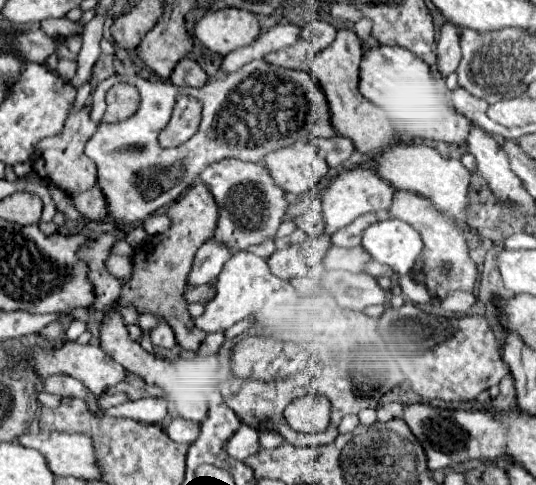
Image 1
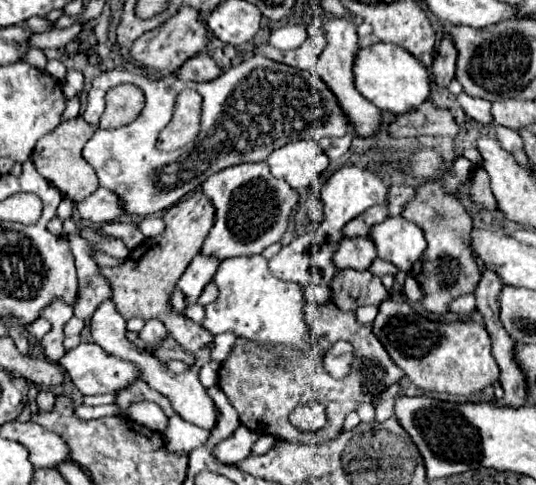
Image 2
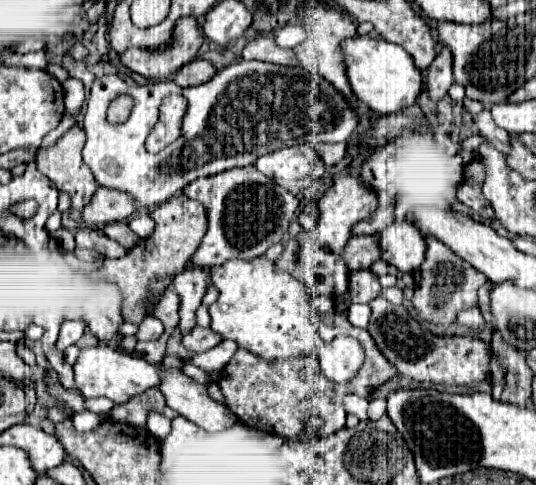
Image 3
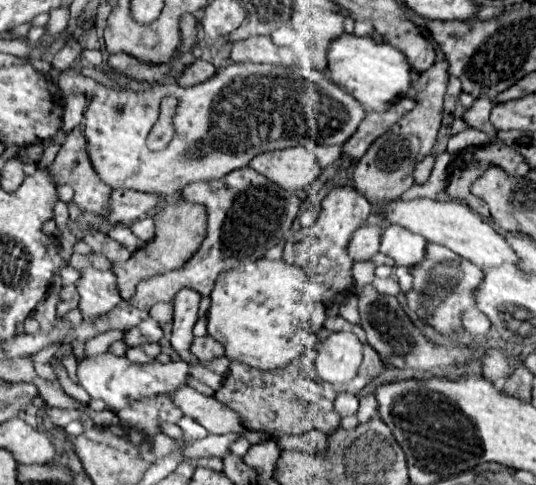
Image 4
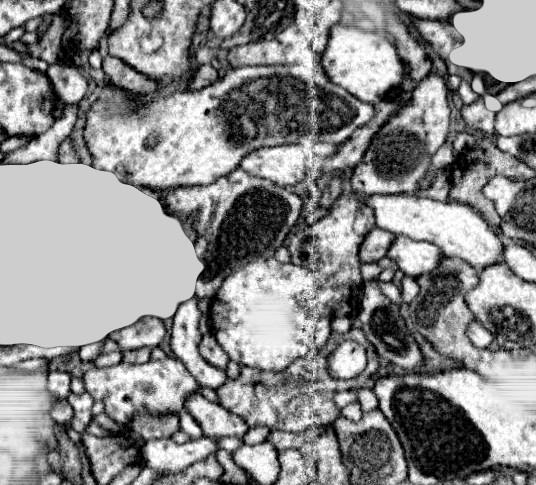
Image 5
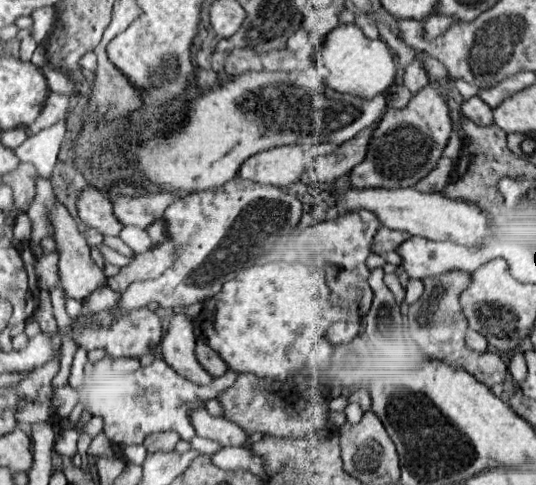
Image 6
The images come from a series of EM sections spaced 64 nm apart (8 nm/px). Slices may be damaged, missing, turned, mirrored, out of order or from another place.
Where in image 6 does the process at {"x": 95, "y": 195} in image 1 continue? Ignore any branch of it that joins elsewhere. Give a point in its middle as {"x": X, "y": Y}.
{"x": 141, "y": 213}

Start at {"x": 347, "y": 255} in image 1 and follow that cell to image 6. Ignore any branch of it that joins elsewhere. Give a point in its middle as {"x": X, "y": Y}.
{"x": 386, "y": 240}

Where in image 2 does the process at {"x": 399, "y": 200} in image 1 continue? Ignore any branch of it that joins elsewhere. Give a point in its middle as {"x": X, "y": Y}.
{"x": 448, "y": 272}

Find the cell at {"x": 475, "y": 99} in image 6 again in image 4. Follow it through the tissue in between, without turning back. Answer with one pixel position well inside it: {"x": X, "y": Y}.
{"x": 478, "y": 116}

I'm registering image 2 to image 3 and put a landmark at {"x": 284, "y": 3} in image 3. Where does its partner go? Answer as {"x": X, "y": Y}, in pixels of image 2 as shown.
{"x": 288, "y": 2}

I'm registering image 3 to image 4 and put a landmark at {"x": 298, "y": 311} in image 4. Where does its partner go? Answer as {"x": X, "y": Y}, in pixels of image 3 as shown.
{"x": 304, "y": 314}

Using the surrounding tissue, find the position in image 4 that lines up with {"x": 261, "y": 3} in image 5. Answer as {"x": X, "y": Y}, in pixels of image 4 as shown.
{"x": 256, "y": 2}

